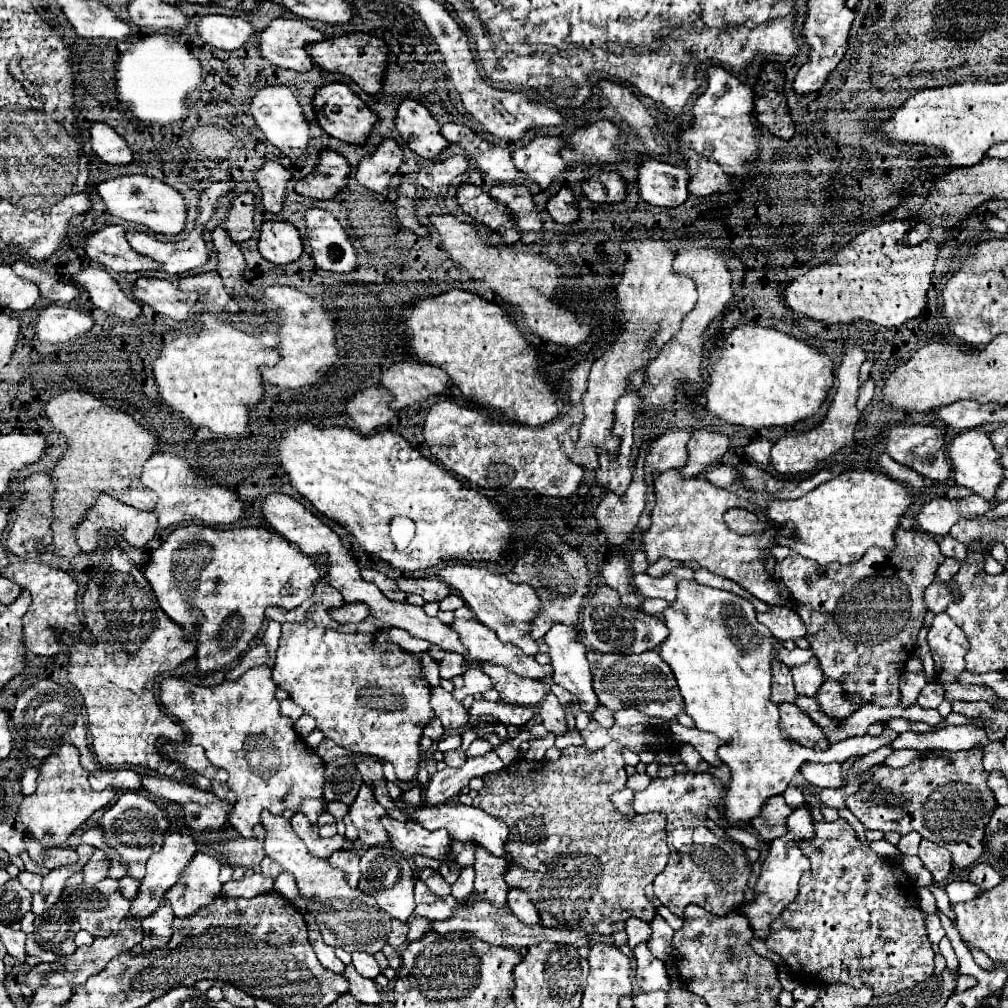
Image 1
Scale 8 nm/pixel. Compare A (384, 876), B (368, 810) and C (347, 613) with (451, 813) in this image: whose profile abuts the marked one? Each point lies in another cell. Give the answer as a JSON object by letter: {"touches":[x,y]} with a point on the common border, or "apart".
{"A":"apart","B":"apart","C":"apart"}

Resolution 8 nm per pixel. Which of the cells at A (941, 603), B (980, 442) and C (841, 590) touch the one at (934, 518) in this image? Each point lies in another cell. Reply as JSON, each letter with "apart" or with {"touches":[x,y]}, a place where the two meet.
{"A":"apart","B":{"touches":[982,498]},"C":{"touches":[928,533]}}

